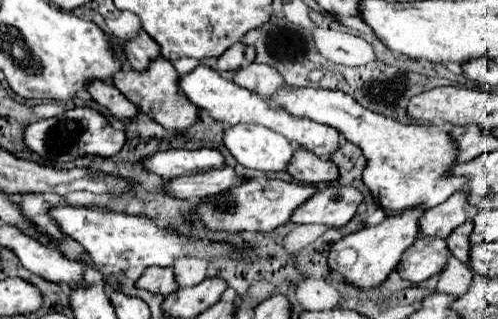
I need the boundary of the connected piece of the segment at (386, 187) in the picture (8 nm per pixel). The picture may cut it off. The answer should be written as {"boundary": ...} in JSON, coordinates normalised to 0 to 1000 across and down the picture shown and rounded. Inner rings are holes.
{"boundary":[[[570,270],[562,295],[554,295],[554,307],[542,307],[542,326],[578,345],[586,364],[659,389],[691,420],[699,445],[723,458],[739,502],[739,520],[731,533],[731,577],[747,602],[751,627],[763,633],[763,652],[775,665],[775,677],[803,671],[819,652],[867,652],[936,577],[936,558],[896,545],[916,495],[916,451],[896,414],[896,395],[807,389],[791,370],[775,370],[723,332],[707,301],[683,282],[582,282],[578,270]]]}

